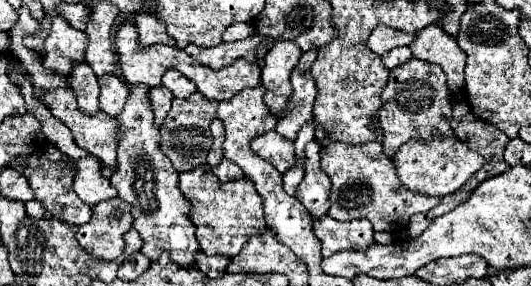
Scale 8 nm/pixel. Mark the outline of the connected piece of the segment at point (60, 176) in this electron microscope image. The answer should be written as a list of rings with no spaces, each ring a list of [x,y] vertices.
[[[41,152],[36,157],[32,154],[29,157],[27,167],[16,167],[22,175],[28,177],[30,181],[30,187],[32,187],[32,193],[34,193],[34,199],[42,203],[42,207],[56,219],[62,219],[64,223],[74,223],[74,225],[84,225],[90,221],[90,215],[92,215],[92,207],[86,205],[72,189],[72,175],[74,175],[74,169],[64,162],[52,162],[45,157],[45,153]]]

